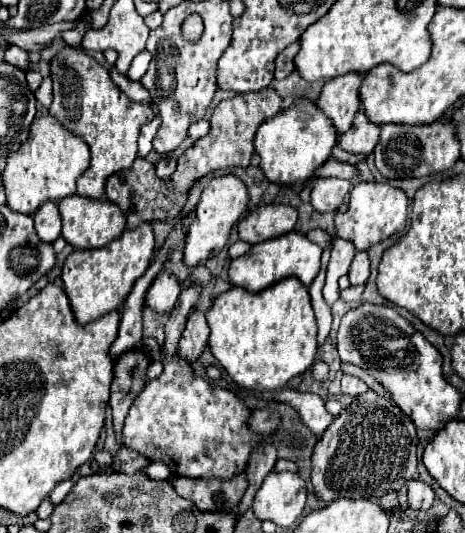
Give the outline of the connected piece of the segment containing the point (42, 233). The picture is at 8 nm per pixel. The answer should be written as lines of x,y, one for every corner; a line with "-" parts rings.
47,200
45,204
39,206
33,214
35,230
43,242
53,242
61,234
61,214
57,210
57,202

